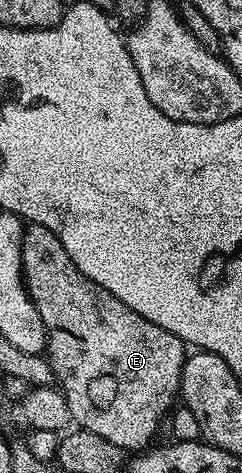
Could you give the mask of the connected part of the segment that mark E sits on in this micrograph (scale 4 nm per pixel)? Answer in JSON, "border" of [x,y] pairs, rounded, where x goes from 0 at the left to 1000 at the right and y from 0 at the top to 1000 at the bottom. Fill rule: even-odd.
{"border":[[[128,474],[99,484],[87,558],[95,560],[95,596],[112,603],[112,622],[124,626],[128,638],[153,651],[153,660],[169,660],[169,677],[194,696],[194,738],[186,742],[186,755],[194,763],[211,767],[240,822],[256,825],[269,846],[285,854],[298,894],[306,894],[322,907],[397,915],[401,922],[426,924],[459,939],[504,945],[504,949],[525,956],[533,956],[533,951],[541,951],[537,956],[558,956],[579,947],[620,945],[632,934],[624,924],[653,913],[657,899],[665,899],[669,892],[678,899],[682,886],[711,865],[707,848],[715,848],[719,841],[727,848],[731,835],[740,833],[740,805],[748,803],[756,761],[764,755],[760,723],[731,710],[715,710],[715,702],[682,702],[682,693],[632,685],[632,677],[599,677],[599,668],[550,660],[550,651],[533,651],[533,643],[500,643],[500,634],[483,634],[483,626],[467,626],[467,617],[434,617],[434,609],[417,609],[417,600],[368,592],[368,584],[351,584],[318,567],[318,558],[302,558],[302,550],[285,550],[285,533],[269,533],[269,524],[252,524],[252,507],[236,507],[236,499],[219,499],[219,490],[202,490],[202,482]]]}

